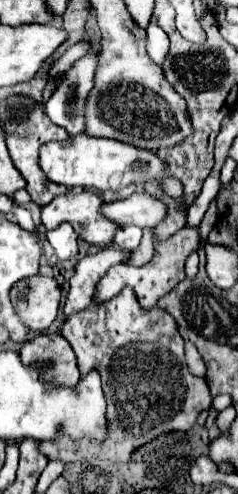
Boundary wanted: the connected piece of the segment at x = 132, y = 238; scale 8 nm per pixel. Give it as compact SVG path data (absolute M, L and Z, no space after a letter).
M128 226L128 228L120 228L114 236L116 244L122 248L122 250L134 250L138 244L140 244L140 238L142 238L142 228L136 228L136 226Z

